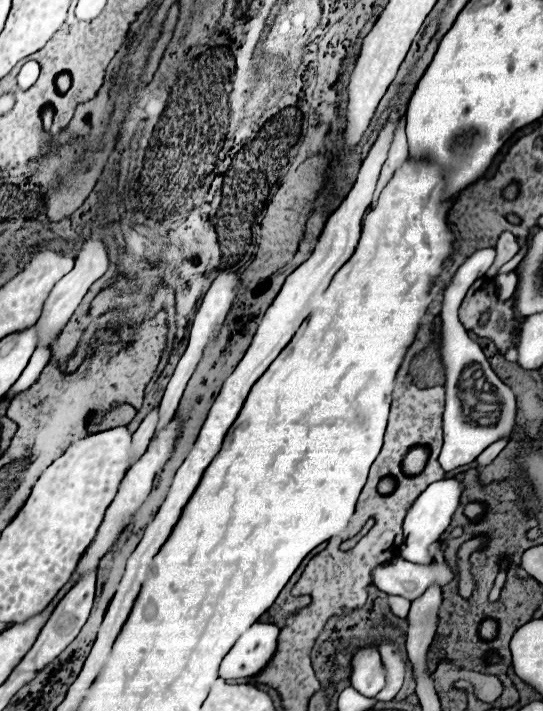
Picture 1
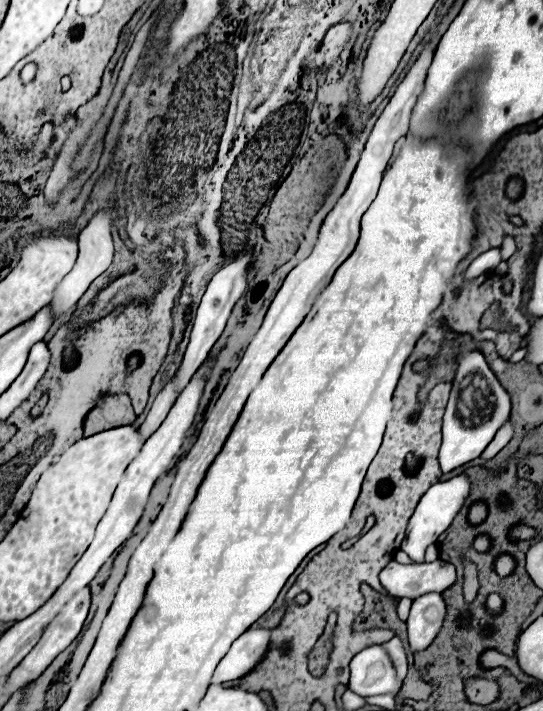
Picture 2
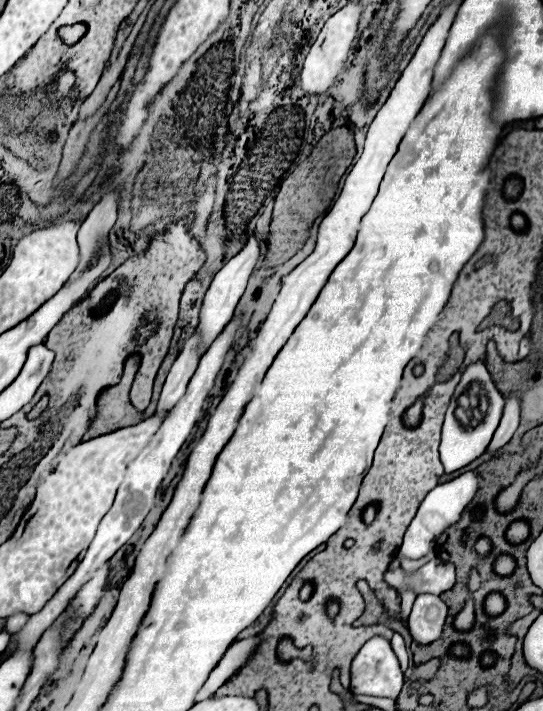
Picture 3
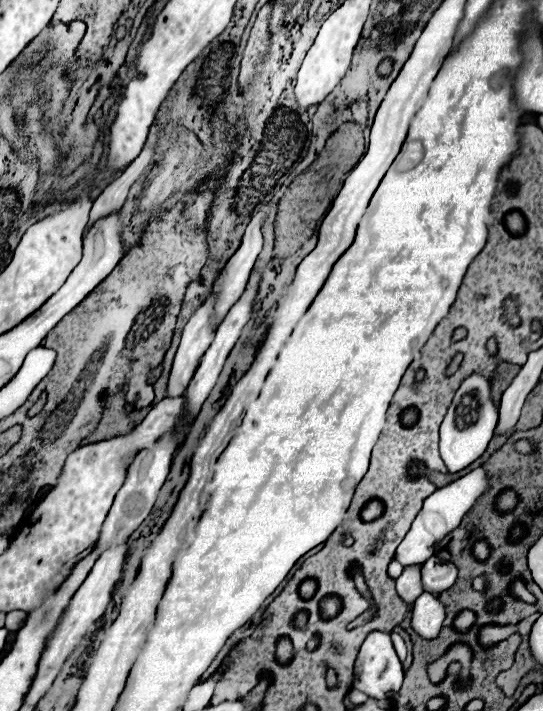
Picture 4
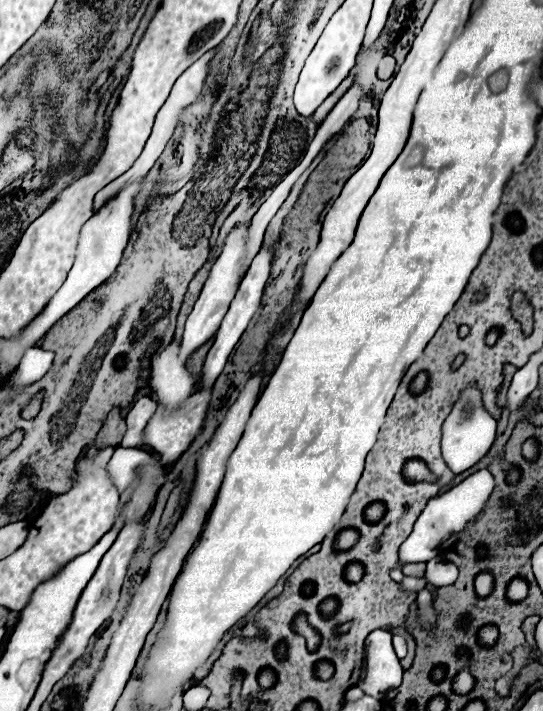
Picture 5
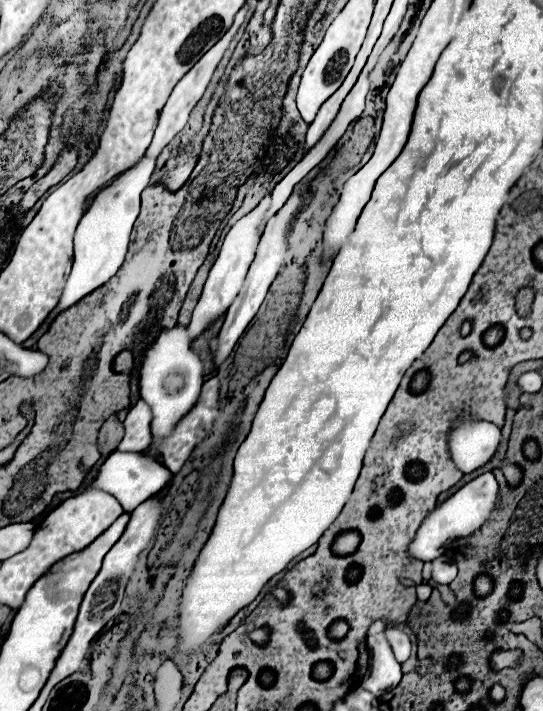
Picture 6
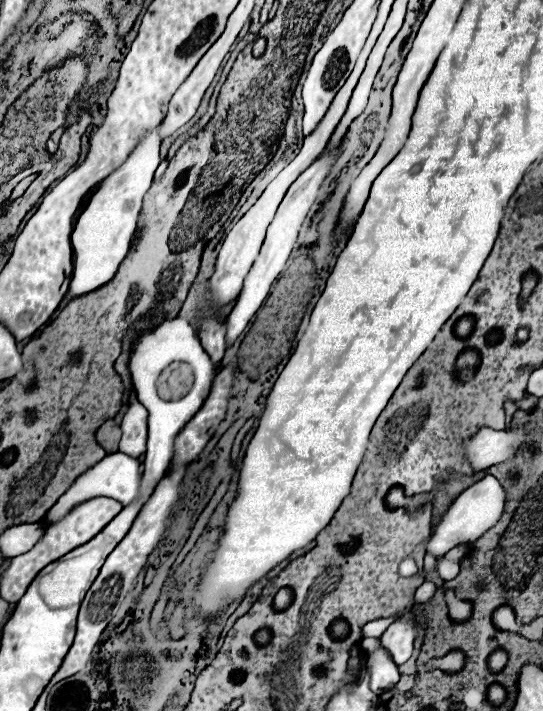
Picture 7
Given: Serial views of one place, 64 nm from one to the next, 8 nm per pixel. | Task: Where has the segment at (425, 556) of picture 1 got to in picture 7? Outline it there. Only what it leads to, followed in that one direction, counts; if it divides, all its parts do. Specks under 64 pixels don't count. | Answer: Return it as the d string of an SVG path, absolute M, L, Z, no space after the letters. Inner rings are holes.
M486 474L482 480L474 482L464 492L460 492L458 498L442 514L442 518L432 526L430 536L424 544L424 552L432 554L432 556L442 556L458 544L474 542L480 534L484 534L484 530L488 530L488 526L492 526L500 518L500 514L504 510L505 500L506 492L500 486L500 482L492 474Z

